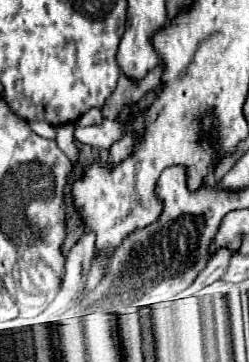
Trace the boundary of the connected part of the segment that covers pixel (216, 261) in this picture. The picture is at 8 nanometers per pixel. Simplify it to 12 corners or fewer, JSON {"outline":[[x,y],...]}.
{"outline":[[217,249],[207,267],[189,287],[189,293],[221,279],[229,267],[231,253]]}

